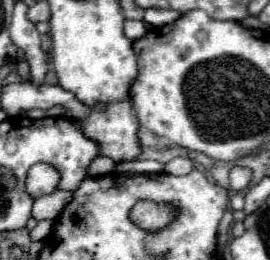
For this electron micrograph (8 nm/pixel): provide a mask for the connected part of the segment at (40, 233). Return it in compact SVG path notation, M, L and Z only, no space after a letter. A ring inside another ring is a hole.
M38 221L38 225L30 231L30 239L32 239L32 241L42 241L42 239L46 239L46 237L50 235L52 227L54 227L54 221Z

